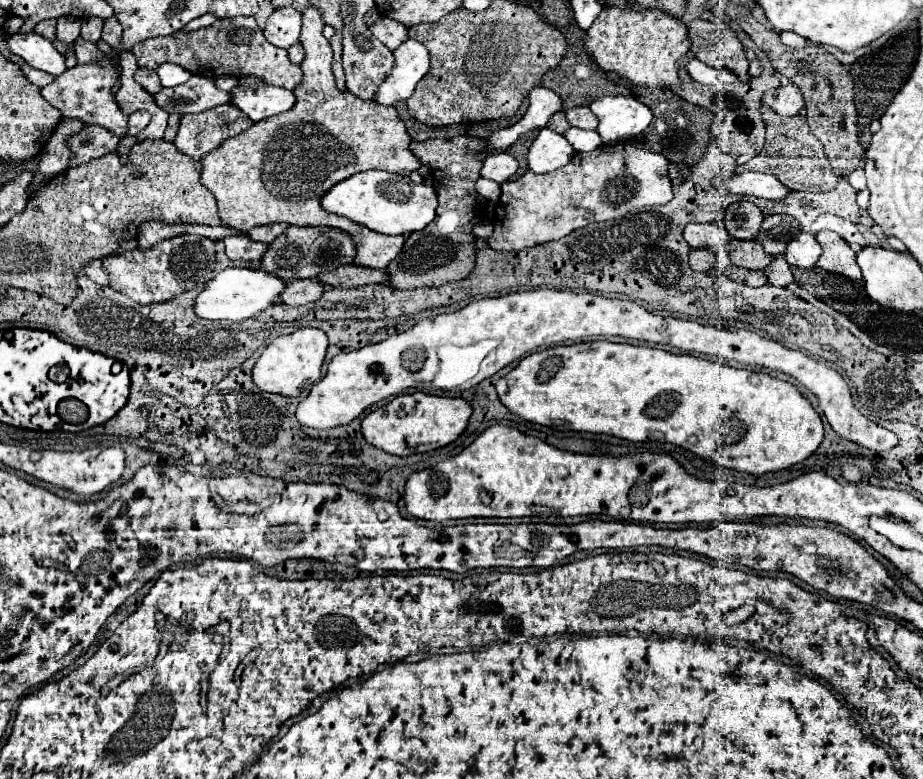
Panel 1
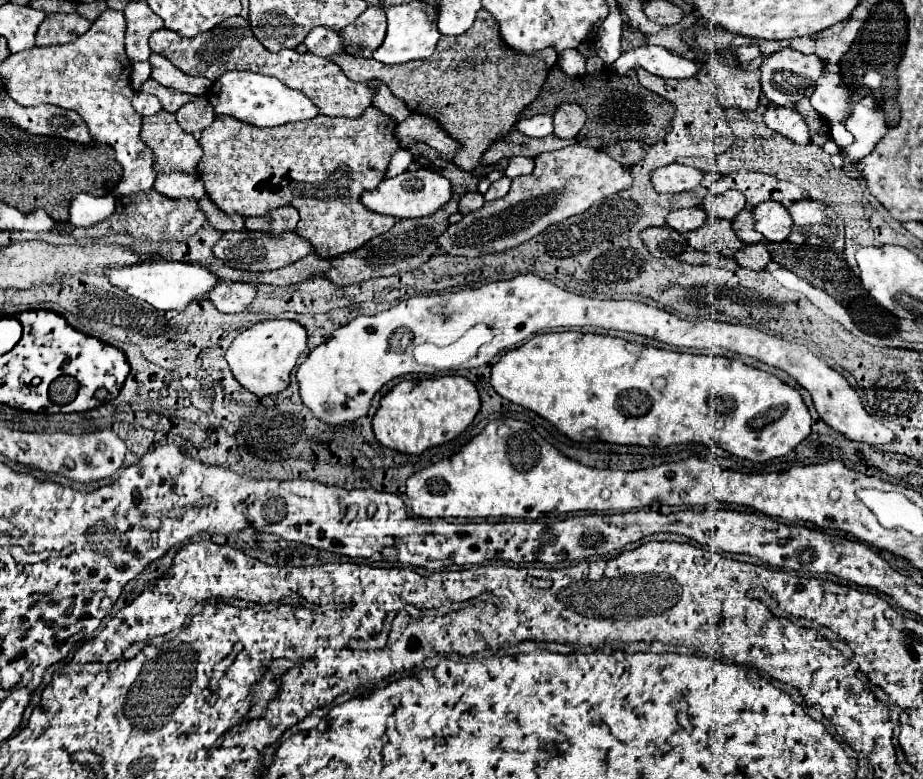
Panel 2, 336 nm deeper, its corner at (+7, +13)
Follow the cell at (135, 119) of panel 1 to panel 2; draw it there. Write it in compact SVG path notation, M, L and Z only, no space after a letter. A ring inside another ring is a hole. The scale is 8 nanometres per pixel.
M137 91L137 93L133 95L133 109L135 109L139 115L149 117L149 115L155 115L155 113L161 109L161 105L159 105L159 99L157 99L157 97L153 97L153 95L149 95L149 93Z

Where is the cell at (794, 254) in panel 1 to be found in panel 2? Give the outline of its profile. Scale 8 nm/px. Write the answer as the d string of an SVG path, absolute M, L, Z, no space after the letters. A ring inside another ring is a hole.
M771 201L759 203L753 209L753 217L755 217L755 229L773 243L785 241L793 229L793 219L781 203Z

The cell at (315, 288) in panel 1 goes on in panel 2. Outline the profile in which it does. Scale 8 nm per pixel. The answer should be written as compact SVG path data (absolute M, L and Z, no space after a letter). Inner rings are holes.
M221 281L213 293L209 293L209 299L221 309L223 313L239 313L243 311L257 295L257 287L247 283L237 283L237 281Z

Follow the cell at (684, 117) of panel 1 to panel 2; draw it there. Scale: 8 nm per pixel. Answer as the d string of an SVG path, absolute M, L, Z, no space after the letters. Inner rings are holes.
M553 67L545 79L545 85L541 87L541 93L537 95L537 101L533 101L531 105L525 107L525 111L519 115L519 121L539 115L539 113L553 115L553 111L559 103L573 103L573 101L577 105L581 105L587 113L587 123L581 129L581 133L577 135L577 143L597 147L597 149L601 149L605 145L617 145L617 143L623 143L629 139L643 141L647 145L655 145L671 131L673 115L675 115L673 105L667 99L663 99L661 95L645 89L637 81L637 75L633 69L629 73L625 73L623 77L617 77L615 73L609 73L609 69L603 69L595 75L567 79L565 73L561 73L561 69Z

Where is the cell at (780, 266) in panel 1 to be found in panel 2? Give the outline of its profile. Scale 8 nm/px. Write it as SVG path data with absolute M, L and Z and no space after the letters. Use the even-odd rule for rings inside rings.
M753 243L753 245L743 245L737 253L735 253L735 261L741 267L753 269L753 271L761 271L767 267L767 263L771 261L771 255L765 247L765 243Z

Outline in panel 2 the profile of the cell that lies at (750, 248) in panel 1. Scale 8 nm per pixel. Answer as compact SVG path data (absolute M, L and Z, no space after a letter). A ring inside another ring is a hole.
M709 217L697 231L687 233L687 243L697 251L713 251L725 257L733 257L743 247L743 241L733 233L731 223L715 217Z

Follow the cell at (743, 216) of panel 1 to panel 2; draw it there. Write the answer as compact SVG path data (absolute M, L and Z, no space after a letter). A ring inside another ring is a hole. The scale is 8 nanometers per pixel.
M725 191L721 195L707 197L703 207L711 217L721 217L731 221L745 207L745 195L741 191Z

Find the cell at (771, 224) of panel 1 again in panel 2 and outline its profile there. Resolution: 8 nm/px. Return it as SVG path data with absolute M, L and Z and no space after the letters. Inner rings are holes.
M743 209L735 219L733 219L733 229L737 233L737 237L743 241L743 243L759 243L761 241L761 233L757 233L753 229L753 211L751 209Z

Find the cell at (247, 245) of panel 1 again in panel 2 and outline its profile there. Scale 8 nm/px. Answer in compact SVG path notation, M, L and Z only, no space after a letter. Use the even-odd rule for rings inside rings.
M207 195L199 201L199 209L205 211L207 221L209 221L217 231L221 231L221 233L241 231L241 229L243 229L243 217L241 217L241 215L227 215L227 213L219 211L217 205L213 205L213 201L209 201Z

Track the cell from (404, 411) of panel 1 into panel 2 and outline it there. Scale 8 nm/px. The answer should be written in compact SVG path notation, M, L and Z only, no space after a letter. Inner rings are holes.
M457 375L401 381L379 401L379 409L373 417L373 433L381 445L399 453L423 453L429 447L443 445L455 439L467 429L481 407L475 385Z

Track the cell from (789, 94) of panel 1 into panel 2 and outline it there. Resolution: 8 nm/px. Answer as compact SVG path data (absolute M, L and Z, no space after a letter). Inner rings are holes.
M769 105L765 109L765 113L763 113L763 121L773 131L785 135L787 139L791 139L791 141L795 141L799 145L807 145L809 143L807 123L805 123L803 115L799 111L795 111L795 109Z

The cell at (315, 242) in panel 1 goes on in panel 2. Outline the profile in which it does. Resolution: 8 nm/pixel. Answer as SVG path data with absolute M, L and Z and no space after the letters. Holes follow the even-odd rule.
M229 231L223 233L221 239L215 245L215 257L221 259L225 265L233 269L243 269L243 271L271 271L271 269L281 269L287 267L301 257L313 253L311 243L297 235L295 231L285 231L285 233L263 233L263 231Z

